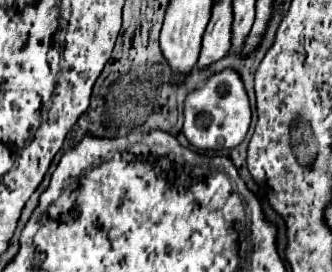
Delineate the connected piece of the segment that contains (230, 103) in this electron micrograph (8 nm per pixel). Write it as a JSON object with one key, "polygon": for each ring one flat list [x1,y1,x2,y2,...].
{"polygon":[[224,70,212,76,204,88,188,94,184,104,184,136,190,146,202,152,218,152,222,148,236,148,250,128,250,104,240,76,232,70]]}

